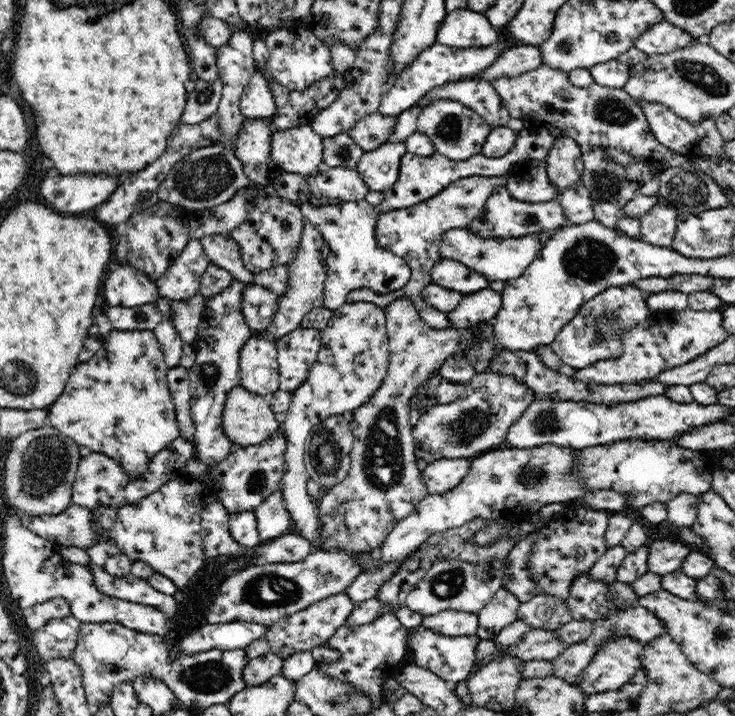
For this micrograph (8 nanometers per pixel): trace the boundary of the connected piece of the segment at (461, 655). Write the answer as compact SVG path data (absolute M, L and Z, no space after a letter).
M418 627L417 632L410 634L411 647L408 651L408 659L413 660L414 664L431 670L437 674L442 680L448 681L450 684L459 683L469 677L469 672L474 670L475 651L481 642L478 635L474 634L470 637L444 636L440 633L434 633L429 628Z

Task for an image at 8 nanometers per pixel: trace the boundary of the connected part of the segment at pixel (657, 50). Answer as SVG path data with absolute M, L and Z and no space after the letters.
M664 20L647 28L633 46L648 55L666 54L688 46L692 41L709 42L707 35L693 36Z

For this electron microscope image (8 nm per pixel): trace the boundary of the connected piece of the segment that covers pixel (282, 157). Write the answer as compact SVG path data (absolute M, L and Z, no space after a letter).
M312 126L278 129L272 134L270 159L282 171L313 177L320 173L323 164L322 141Z

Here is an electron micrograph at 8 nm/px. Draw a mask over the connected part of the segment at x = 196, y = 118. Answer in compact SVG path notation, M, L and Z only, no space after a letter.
M219 77L214 82L195 78L195 83L194 90L187 92L186 108L180 118L180 124L183 125L198 125L215 116L222 100L223 82Z

